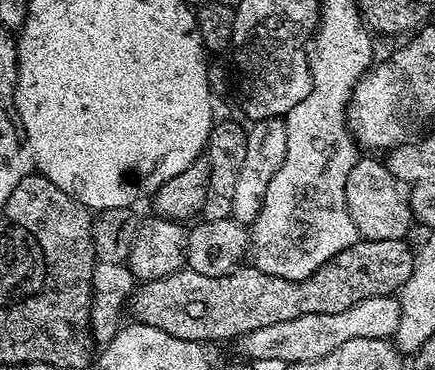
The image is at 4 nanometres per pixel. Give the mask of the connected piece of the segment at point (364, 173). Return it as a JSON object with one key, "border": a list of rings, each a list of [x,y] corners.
{"border":[[[360,158],[356,166],[352,166],[344,198],[348,202],[348,214],[352,214],[352,222],[356,222],[356,230],[361,239],[400,240],[409,237],[410,224],[412,225],[410,201],[405,195],[402,197],[400,189],[398,179],[381,159]]]}

